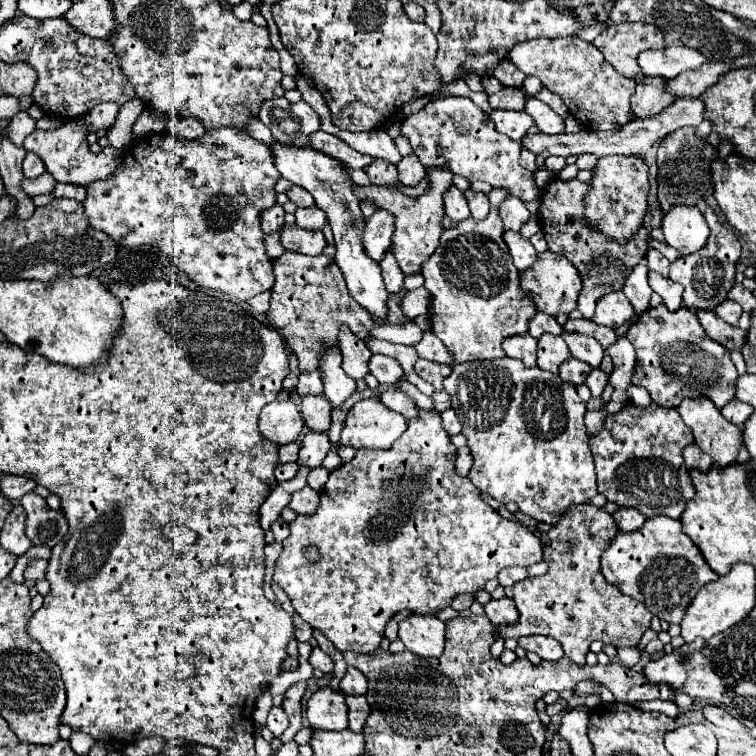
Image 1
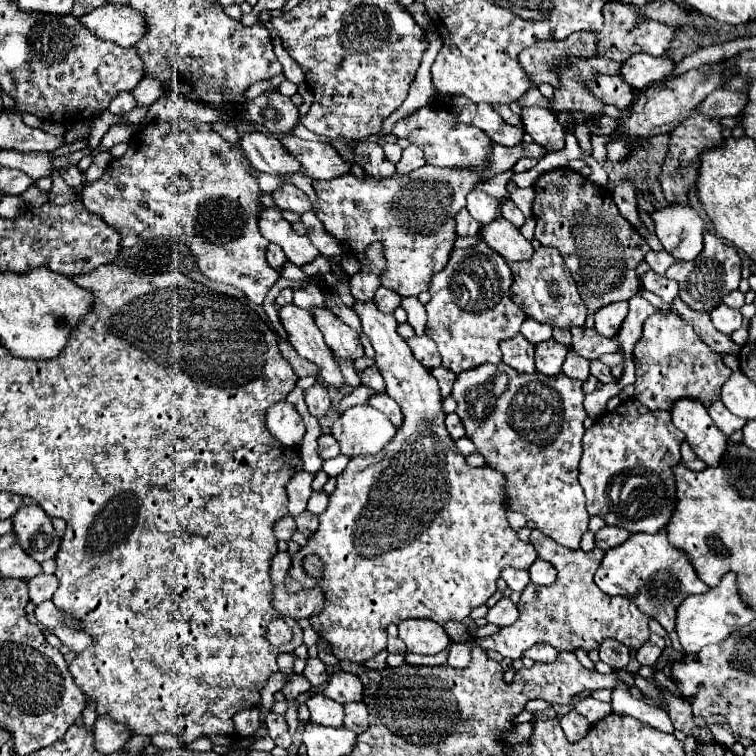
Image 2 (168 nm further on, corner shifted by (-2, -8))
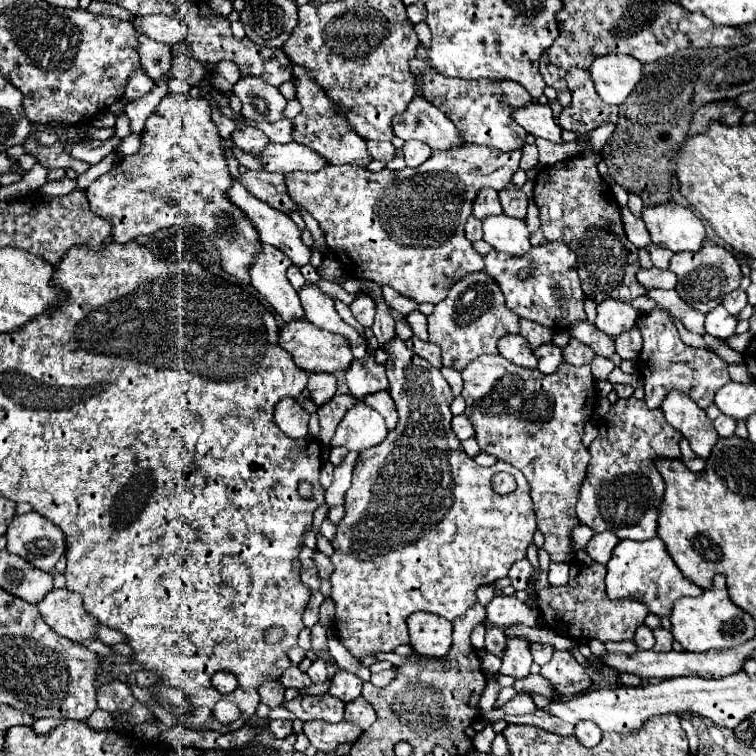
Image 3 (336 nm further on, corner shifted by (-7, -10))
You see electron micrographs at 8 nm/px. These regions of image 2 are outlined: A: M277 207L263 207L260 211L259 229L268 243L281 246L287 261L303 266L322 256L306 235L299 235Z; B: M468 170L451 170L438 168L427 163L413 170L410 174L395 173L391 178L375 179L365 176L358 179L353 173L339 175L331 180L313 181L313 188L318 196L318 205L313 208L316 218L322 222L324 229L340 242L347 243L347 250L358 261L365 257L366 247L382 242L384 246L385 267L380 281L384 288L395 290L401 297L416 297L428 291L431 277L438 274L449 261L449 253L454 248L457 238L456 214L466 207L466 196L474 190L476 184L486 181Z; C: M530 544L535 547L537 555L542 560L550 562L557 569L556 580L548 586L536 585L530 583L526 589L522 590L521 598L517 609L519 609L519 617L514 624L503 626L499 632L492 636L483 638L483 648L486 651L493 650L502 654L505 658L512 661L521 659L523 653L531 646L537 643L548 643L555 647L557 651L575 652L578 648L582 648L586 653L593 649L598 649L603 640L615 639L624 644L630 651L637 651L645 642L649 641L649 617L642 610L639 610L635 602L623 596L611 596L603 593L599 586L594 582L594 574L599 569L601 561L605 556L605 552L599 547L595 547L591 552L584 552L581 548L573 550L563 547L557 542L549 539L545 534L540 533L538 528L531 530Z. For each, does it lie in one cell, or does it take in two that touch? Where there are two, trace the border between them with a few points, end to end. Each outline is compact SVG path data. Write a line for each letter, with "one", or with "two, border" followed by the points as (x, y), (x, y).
A: one
B: one
C: one

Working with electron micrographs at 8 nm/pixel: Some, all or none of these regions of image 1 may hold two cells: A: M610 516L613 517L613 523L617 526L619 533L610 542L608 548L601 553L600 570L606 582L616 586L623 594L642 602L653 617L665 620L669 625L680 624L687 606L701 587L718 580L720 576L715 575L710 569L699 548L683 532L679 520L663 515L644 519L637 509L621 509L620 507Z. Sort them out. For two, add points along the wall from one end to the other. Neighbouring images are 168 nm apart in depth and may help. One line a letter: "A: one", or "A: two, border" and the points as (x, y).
A: two, border (645, 519), (638, 528), (619, 533)

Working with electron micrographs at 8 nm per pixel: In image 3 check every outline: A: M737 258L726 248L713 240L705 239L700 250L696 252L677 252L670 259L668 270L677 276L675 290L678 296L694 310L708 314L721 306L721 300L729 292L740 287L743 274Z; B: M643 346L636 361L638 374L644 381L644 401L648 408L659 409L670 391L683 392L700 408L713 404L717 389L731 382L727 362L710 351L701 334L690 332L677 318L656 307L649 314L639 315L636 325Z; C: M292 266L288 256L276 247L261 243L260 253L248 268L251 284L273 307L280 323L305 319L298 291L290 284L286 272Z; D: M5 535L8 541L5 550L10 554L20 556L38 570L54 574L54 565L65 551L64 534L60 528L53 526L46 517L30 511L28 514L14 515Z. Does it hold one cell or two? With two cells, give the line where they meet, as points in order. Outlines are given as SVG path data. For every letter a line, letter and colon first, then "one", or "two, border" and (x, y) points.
A: one
B: two, border (673, 317), (671, 320), (677, 334), (685, 343), (709, 351)
C: one
D: one

